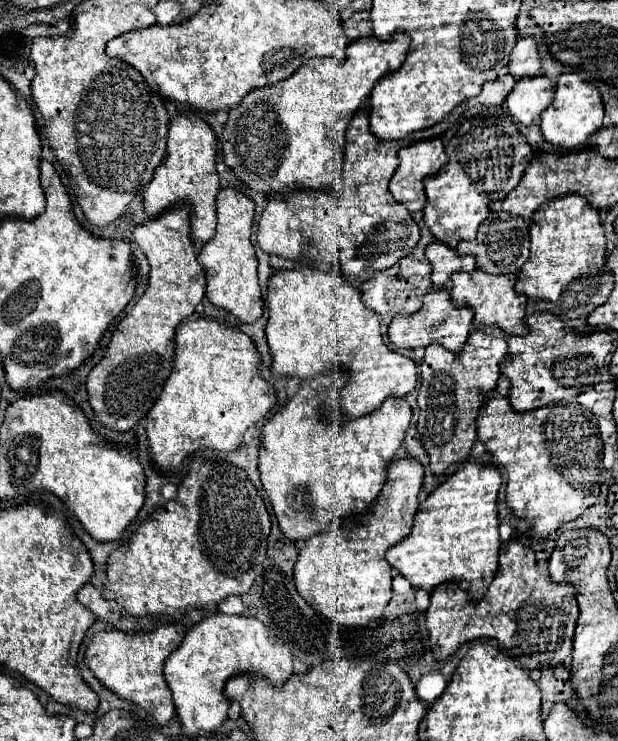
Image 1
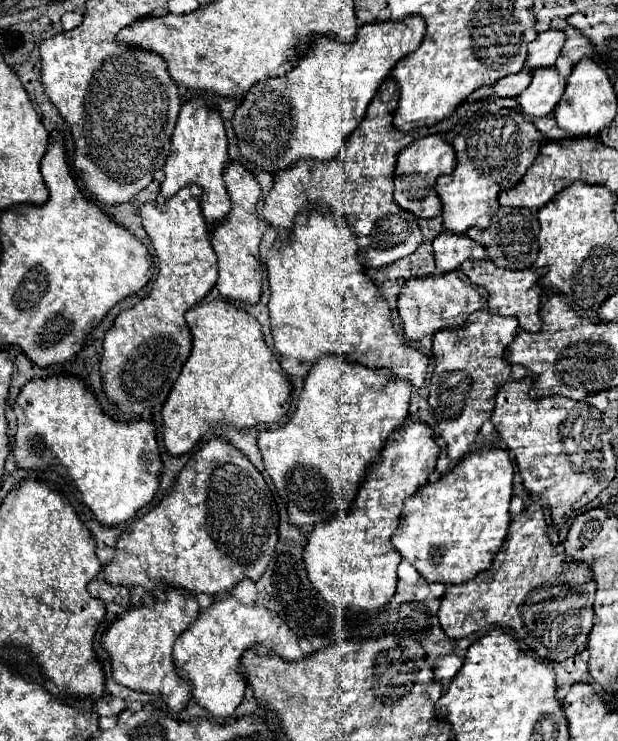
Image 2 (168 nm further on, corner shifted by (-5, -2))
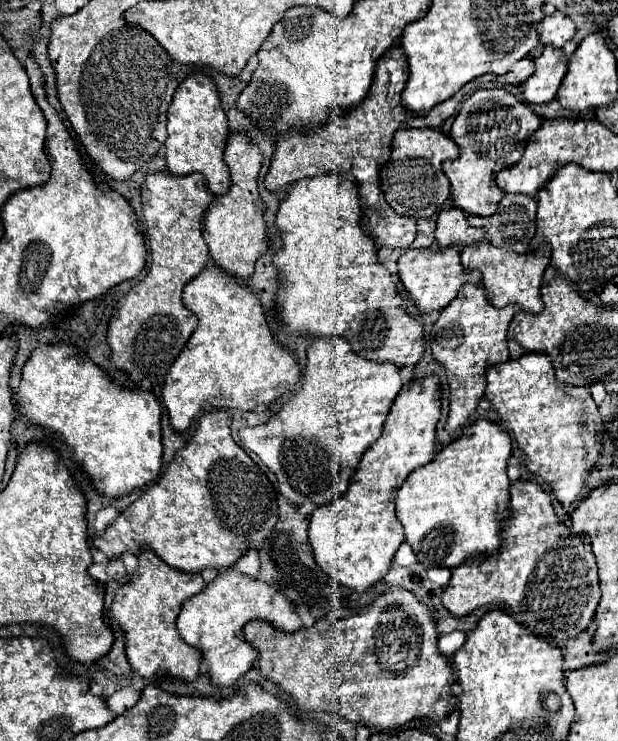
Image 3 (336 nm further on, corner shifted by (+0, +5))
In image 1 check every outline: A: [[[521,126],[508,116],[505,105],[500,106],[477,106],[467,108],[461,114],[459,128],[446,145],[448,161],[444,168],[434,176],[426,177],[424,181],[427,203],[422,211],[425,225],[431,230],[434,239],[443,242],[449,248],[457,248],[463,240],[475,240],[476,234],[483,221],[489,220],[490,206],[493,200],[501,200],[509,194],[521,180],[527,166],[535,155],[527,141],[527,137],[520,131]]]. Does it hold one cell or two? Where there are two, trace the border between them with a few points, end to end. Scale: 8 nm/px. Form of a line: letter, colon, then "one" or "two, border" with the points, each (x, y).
A: one

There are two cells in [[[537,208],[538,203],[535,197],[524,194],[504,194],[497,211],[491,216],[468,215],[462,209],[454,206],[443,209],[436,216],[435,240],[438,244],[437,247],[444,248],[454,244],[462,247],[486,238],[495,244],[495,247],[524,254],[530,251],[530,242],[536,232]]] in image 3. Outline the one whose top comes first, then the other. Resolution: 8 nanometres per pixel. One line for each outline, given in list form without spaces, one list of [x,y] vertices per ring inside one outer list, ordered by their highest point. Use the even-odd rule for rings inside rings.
[[[504,194],[498,209],[491,216],[468,215],[467,222],[483,228],[486,239],[495,247],[524,254],[536,232],[538,203],[524,194]]]
[[[457,207],[441,210],[436,216],[435,240],[438,248],[475,243],[486,238],[483,228],[467,222],[468,214]]]

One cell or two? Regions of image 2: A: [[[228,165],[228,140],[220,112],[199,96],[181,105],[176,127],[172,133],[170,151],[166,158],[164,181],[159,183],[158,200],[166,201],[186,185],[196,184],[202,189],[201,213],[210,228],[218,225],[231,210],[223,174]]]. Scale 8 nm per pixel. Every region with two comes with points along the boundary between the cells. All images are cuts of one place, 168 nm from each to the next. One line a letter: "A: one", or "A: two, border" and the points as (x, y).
A: one

